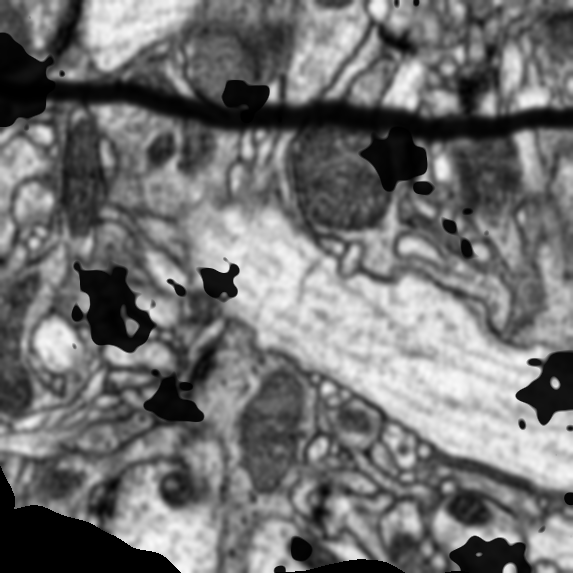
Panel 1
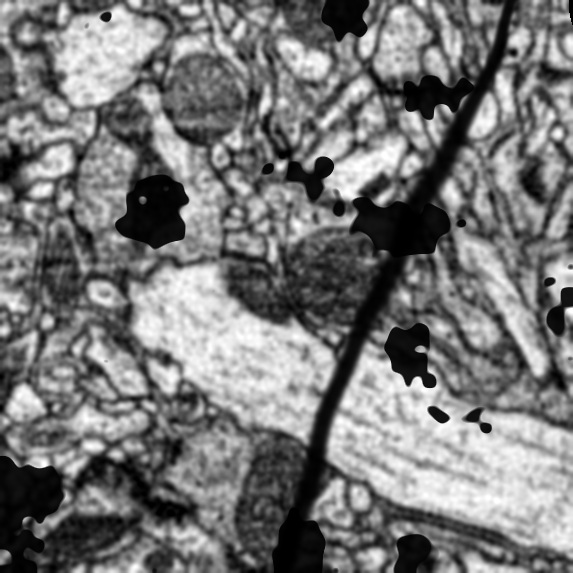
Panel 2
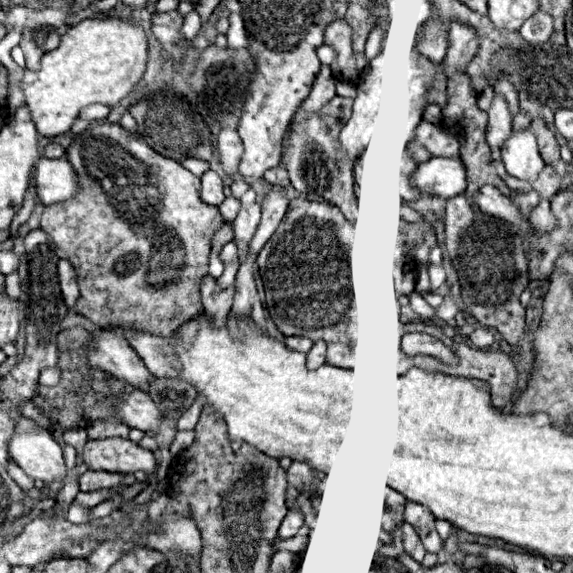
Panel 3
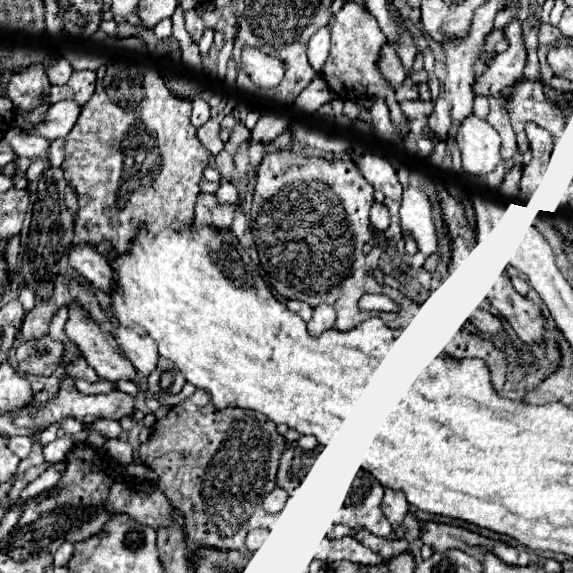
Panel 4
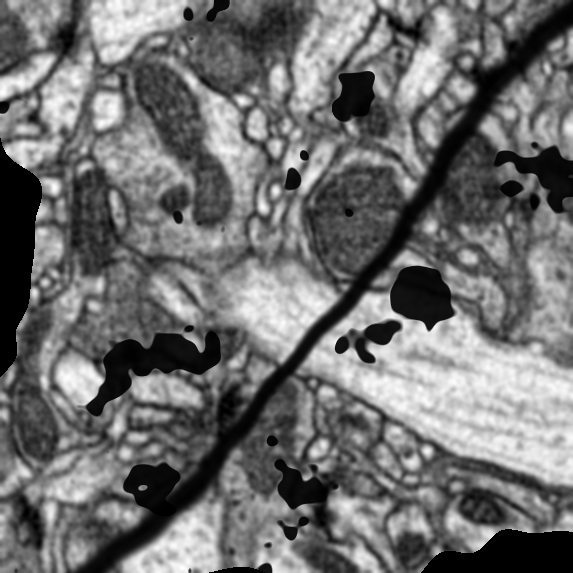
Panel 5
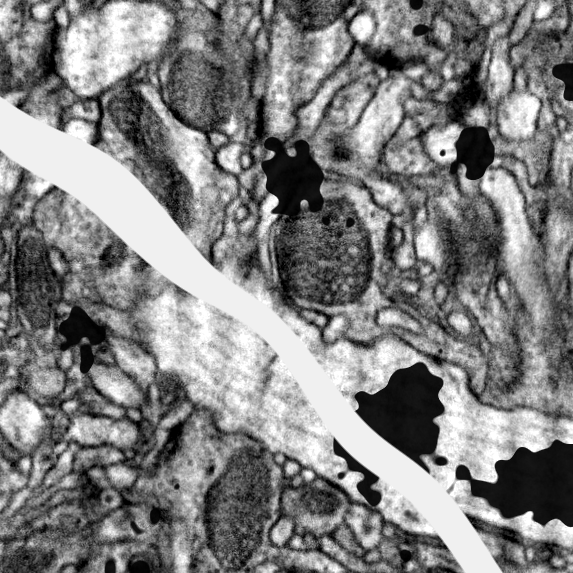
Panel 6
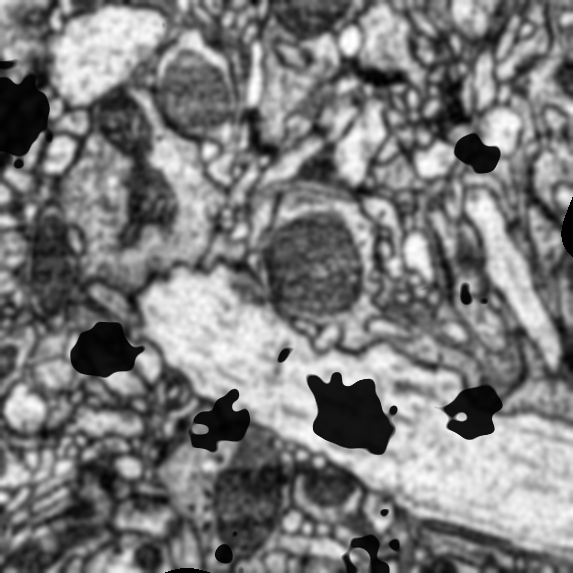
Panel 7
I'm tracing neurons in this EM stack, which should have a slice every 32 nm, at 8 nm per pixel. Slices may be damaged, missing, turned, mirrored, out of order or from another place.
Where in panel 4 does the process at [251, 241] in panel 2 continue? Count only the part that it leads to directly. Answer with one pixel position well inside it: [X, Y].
[208, 213]

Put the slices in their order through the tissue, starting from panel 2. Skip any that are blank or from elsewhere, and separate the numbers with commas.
2, 4, 7, 6, 1, 5, 3

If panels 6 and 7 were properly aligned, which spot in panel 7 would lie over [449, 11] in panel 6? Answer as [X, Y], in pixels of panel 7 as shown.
[433, 28]

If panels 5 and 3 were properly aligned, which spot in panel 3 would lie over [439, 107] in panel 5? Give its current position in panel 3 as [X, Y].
[410, 159]

